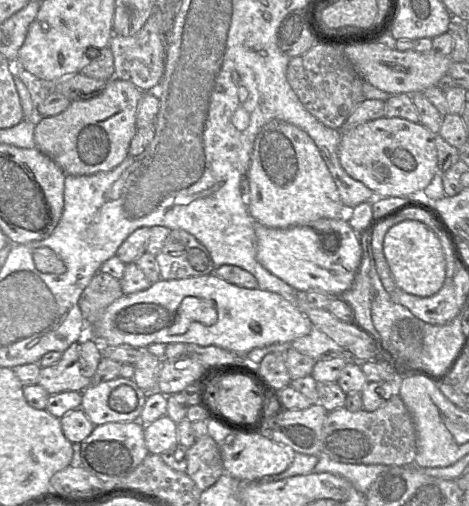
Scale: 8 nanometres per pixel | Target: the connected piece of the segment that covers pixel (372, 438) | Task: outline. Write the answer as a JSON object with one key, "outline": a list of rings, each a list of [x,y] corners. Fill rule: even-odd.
{"outline":[[[399,395],[372,412],[356,412],[345,407],[328,412],[321,432],[321,454],[351,464],[411,466],[417,451],[417,435],[412,416]]]}

